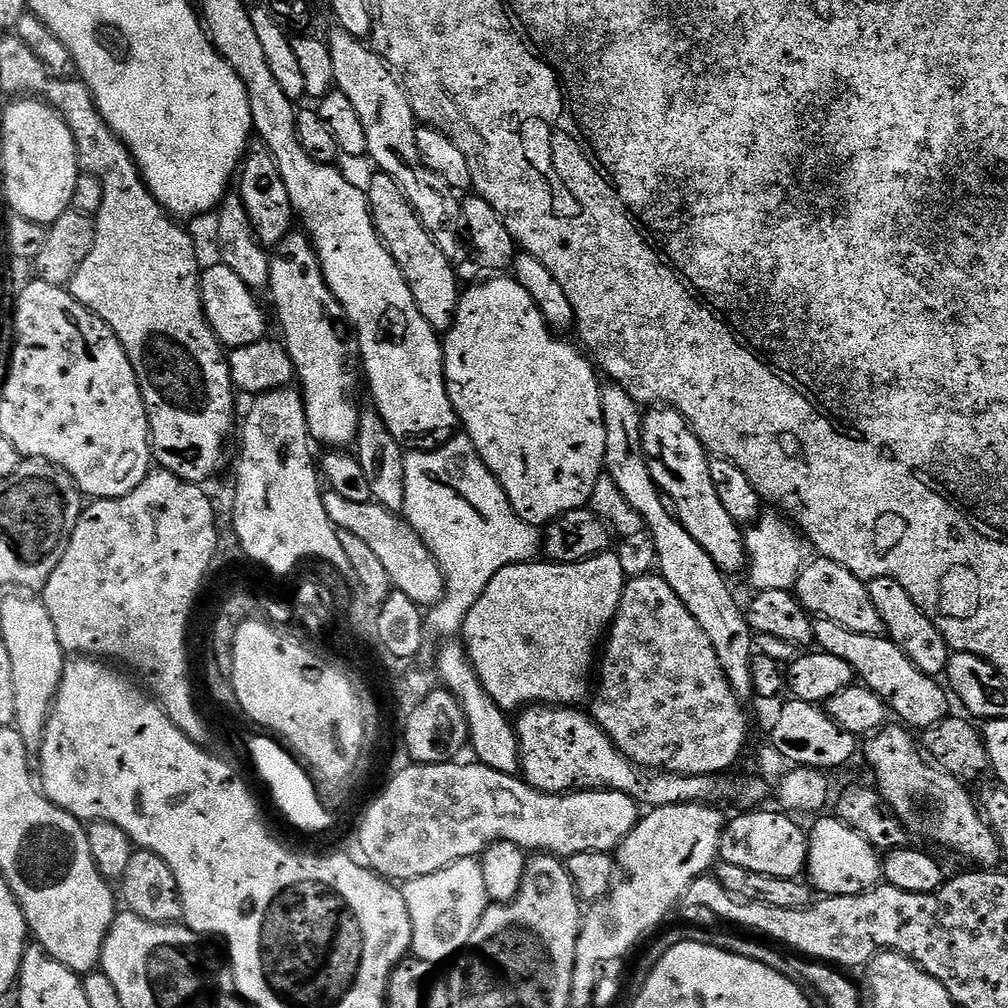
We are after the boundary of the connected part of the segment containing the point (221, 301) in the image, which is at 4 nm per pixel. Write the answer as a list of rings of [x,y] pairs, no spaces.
[[[213,262],[209,268],[207,265],[200,274],[200,293],[204,316],[225,349],[250,346],[252,342],[263,340],[269,335],[270,316],[266,308],[264,313],[264,308],[260,305],[261,297],[250,286],[246,286],[246,282],[242,282],[242,278],[238,278],[230,266],[219,262]]]

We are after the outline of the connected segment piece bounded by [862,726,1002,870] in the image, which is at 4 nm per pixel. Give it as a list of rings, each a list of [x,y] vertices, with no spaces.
[[[885,726],[863,745],[862,756],[872,767],[872,776],[880,797],[888,803],[890,810],[902,822],[909,837],[937,844],[980,870],[992,870],[1002,859],[1000,843],[992,827],[984,819],[981,809],[972,801],[965,781],[951,776],[943,768],[926,759],[921,745],[911,731],[904,726]]]

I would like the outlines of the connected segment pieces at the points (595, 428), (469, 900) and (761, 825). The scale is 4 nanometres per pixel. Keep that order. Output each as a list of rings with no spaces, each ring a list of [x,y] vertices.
[[[488,278],[483,282],[476,283],[484,284],[476,284],[469,292],[467,289],[461,295],[452,327],[448,329],[442,340],[444,381],[446,382],[448,397],[456,411],[459,427],[468,435],[470,442],[474,442],[474,450],[478,450],[482,462],[494,474],[494,478],[498,478],[514,514],[528,524],[547,526],[551,520],[557,520],[559,516],[585,507],[594,494],[594,482],[598,482],[598,478],[604,472],[606,426],[604,425],[602,398],[600,397],[602,391],[601,377],[598,375],[597,365],[575,343],[573,343],[574,345],[567,344],[564,338],[561,338],[548,327],[546,318],[542,318],[534,298],[530,298],[530,294],[526,290],[522,290],[522,286],[517,280],[514,278]]]
[[[476,858],[459,860],[434,874],[409,880],[402,891],[412,923],[411,955],[433,966],[440,966],[443,960],[451,961],[467,948],[470,934],[474,934],[482,914],[490,906],[482,866]]]
[[[744,810],[727,821],[724,833],[720,835],[720,860],[730,862],[730,866],[742,866],[742,870],[754,870],[754,874],[770,874],[774,878],[795,880],[805,875],[808,866],[808,832],[795,824],[791,815],[783,811]]]

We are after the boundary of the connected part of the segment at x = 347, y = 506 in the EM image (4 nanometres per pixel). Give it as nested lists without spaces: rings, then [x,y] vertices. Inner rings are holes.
[[[331,490],[324,492],[324,505],[326,514],[330,514],[330,522],[337,530],[362,538],[362,542],[382,558],[382,566],[386,566],[386,574],[390,574],[395,591],[406,594],[406,598],[421,606],[431,606],[444,599],[446,589],[442,570],[426,542],[422,542],[407,520],[375,502],[346,502],[342,494]]]

